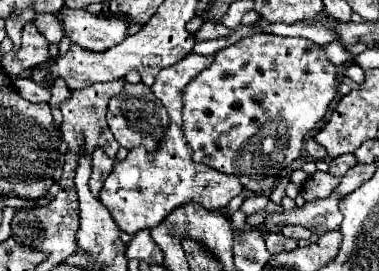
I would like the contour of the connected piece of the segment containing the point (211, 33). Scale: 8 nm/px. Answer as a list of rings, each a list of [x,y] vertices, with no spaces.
[[[205,21],[200,30],[193,36],[196,41],[206,41],[229,36],[234,30],[226,28],[222,23]]]

